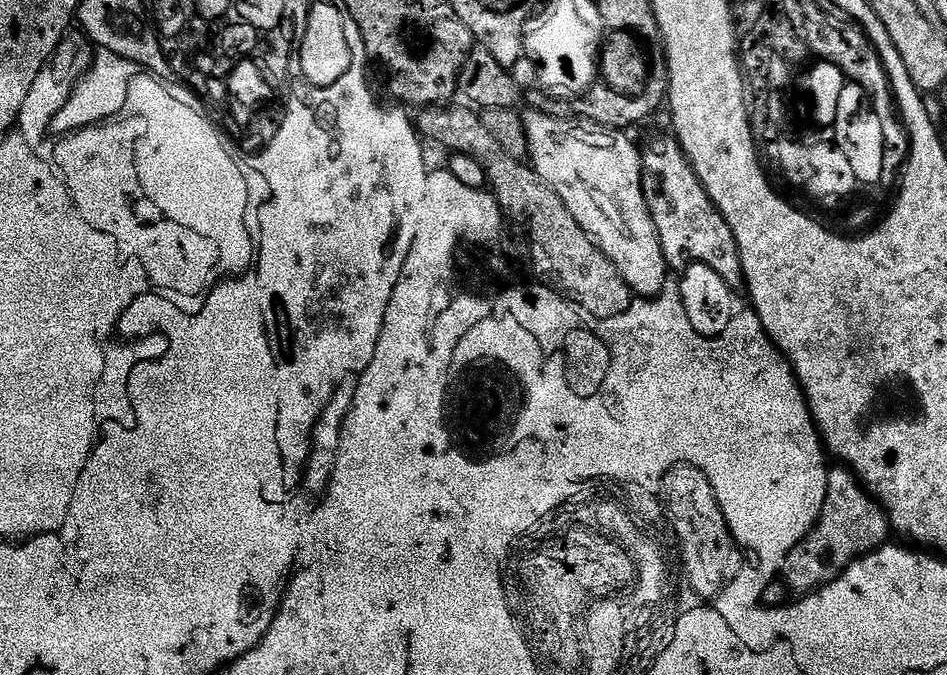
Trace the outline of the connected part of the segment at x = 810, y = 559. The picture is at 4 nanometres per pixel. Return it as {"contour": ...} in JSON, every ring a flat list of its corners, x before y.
{"contour":[[841,464,833,465,828,471,826,501,823,503,819,518,807,538,800,540,798,546,783,560,780,571,781,579,785,587,791,593,792,591,798,593,798,596,815,592,819,588,835,583,837,581,835,578,839,575,841,577,853,561,876,551,877,548,883,547,889,541,889,538,890,525,888,517,880,505,868,496,850,468]]}

